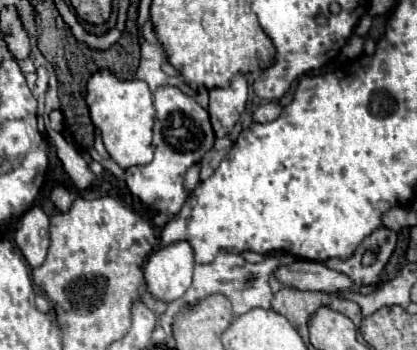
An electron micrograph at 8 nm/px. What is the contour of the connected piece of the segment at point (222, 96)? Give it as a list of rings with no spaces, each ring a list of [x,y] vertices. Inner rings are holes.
[[[237,73],[229,87],[225,89],[211,89],[209,91],[209,115],[211,115],[211,125],[217,137],[229,135],[233,125],[237,123],[241,111],[245,109],[247,101],[247,79]]]

